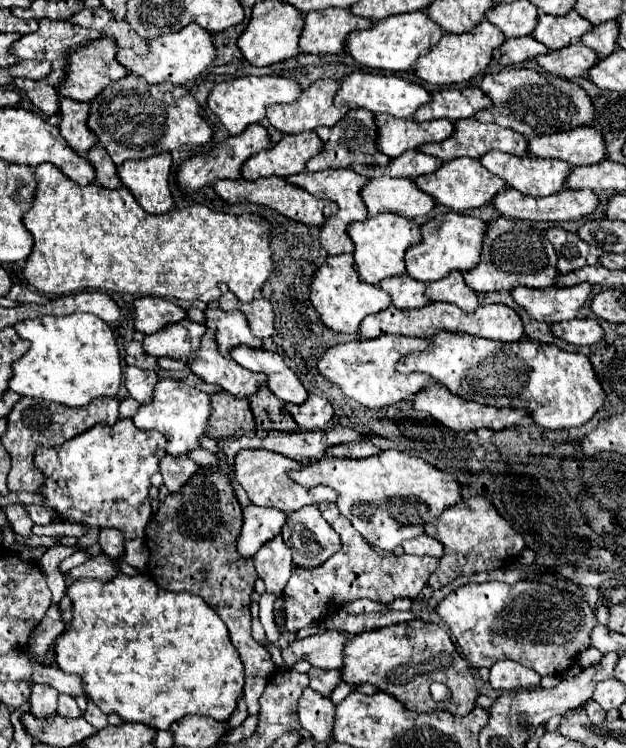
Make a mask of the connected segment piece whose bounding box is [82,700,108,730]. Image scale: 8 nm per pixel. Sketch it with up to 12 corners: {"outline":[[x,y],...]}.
{"outline":[[88,700],[84,720],[98,730],[106,728],[106,714]]}

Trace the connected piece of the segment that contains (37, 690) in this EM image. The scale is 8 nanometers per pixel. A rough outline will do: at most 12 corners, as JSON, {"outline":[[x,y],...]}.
{"outline":[[32,686],[32,714],[54,718],[58,690]]}

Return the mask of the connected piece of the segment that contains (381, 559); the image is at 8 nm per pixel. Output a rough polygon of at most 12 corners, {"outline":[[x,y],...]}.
{"outline":[[320,502],[342,548],[316,568],[292,568],[282,592],[296,632],[368,598],[414,600],[440,564],[380,556]]}

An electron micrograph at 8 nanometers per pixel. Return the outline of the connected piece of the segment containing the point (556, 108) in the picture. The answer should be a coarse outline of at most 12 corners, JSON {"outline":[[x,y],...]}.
{"outline":[[536,70],[486,74],[474,114],[534,136],[586,126],[578,84]]}

